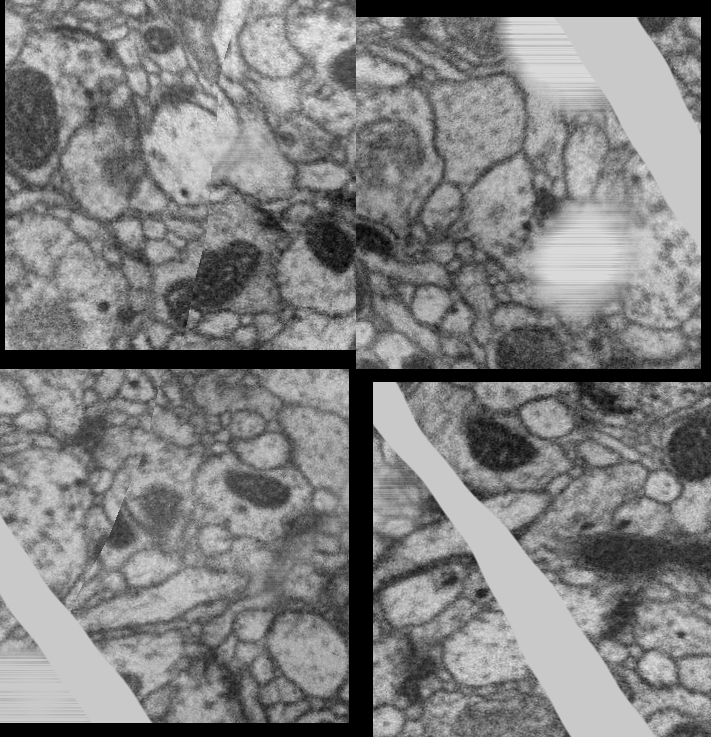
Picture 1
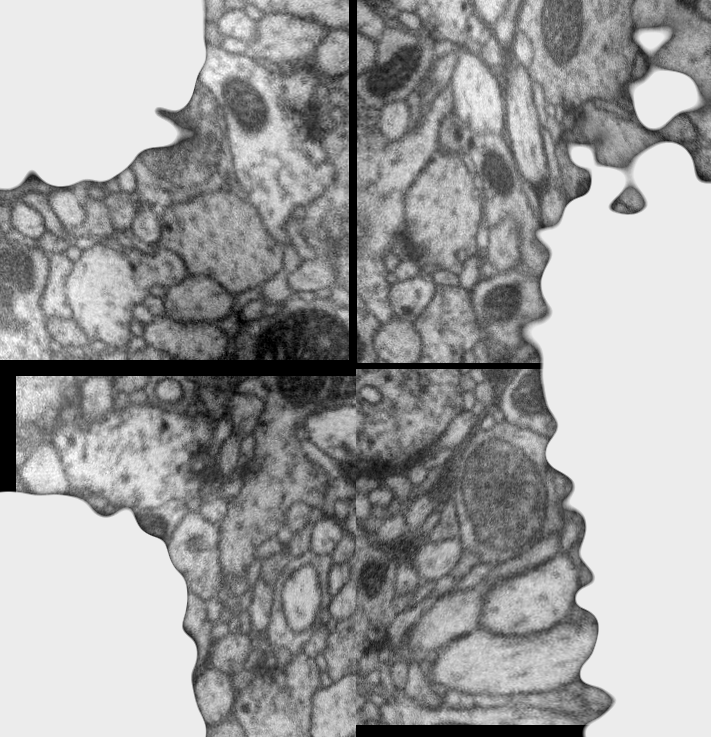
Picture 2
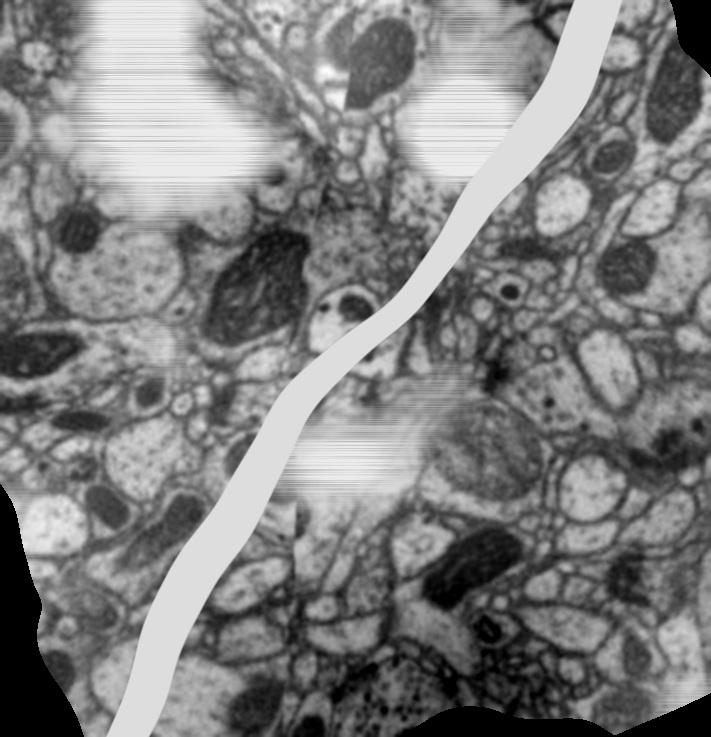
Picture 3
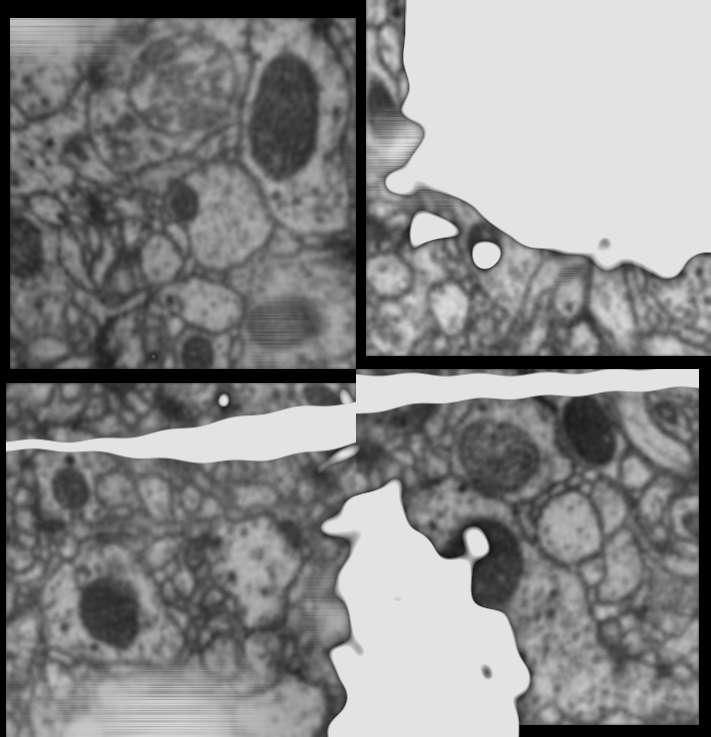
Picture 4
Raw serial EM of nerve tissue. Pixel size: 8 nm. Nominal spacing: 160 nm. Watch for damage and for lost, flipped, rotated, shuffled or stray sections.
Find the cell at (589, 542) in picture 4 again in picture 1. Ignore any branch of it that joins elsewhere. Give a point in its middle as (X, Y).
(189, 150)

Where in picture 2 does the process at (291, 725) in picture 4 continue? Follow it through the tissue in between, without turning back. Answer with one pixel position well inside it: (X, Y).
(339, 714)

